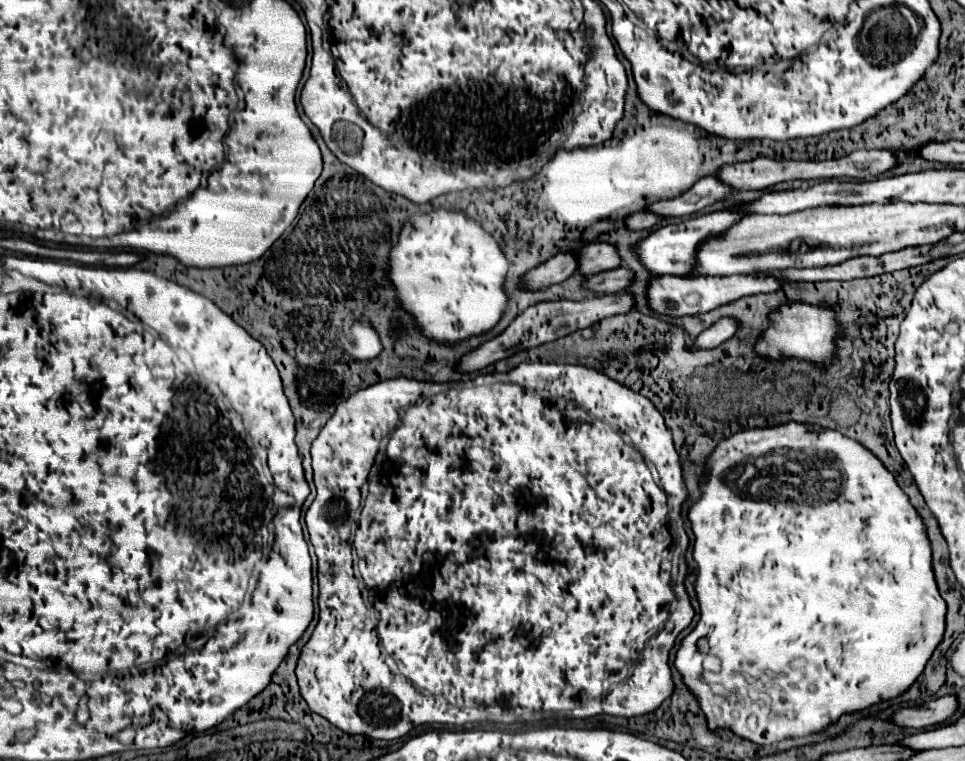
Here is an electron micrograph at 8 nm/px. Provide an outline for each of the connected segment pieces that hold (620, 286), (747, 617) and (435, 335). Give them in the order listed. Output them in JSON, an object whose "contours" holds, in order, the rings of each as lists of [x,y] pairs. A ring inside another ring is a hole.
{"contours":[[[[613,268],[613,270],[599,272],[591,278],[587,278],[583,286],[589,288],[591,292],[597,292],[597,294],[613,294],[613,292],[625,290],[631,284],[631,278],[633,278],[633,274],[629,270]]],[[[797,422],[783,424],[779,428],[749,428],[719,442],[707,460],[707,474],[701,482],[703,496],[689,510],[689,520],[695,534],[695,588],[699,596],[701,620],[697,622],[695,630],[683,638],[675,658],[675,668],[699,700],[709,728],[729,728],[757,744],[779,742],[785,736],[807,736],[811,732],[823,730],[841,714],[863,710],[875,702],[899,696],[921,676],[931,652],[939,646],[943,636],[947,604],[943,604],[935,584],[931,568],[931,544],[927,542],[927,534],[923,534],[923,522],[919,520],[919,514],[911,506],[907,494],[899,488],[899,484],[895,484],[891,472],[887,472],[887,468],[883,468],[883,464],[871,456],[867,448],[855,444],[855,440],[847,436],[839,436],[839,432]],[[707,654],[727,660],[719,674],[711,674],[703,668]]],[[[443,208],[409,218],[399,236],[399,244],[391,250],[391,282],[395,292],[399,292],[403,308],[415,316],[421,332],[437,342],[459,342],[469,336],[479,336],[499,322],[507,308],[507,296],[503,292],[507,266],[507,258],[495,238],[479,222]]]]}

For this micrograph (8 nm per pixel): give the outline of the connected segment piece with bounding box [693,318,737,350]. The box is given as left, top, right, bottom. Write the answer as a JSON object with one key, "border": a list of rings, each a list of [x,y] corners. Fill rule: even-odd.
{"border":[[[721,318],[719,322],[715,322],[711,328],[703,330],[697,338],[695,338],[695,350],[713,350],[717,348],[721,342],[725,342],[727,338],[731,338],[737,330],[737,322],[731,318]]]}

